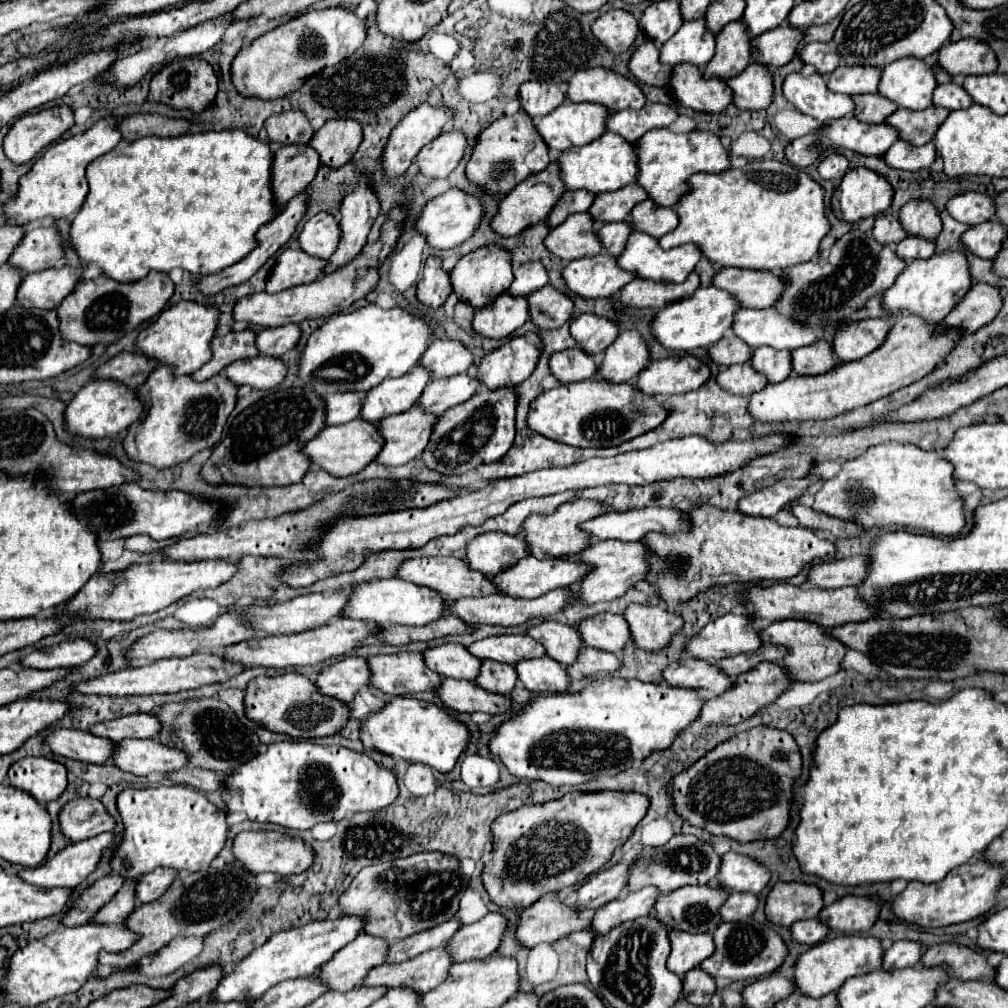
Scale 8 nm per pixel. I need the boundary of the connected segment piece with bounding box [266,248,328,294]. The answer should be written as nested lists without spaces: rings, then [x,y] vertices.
[[[288,248],[278,256],[278,262],[266,282],[266,292],[274,294],[298,284],[314,282],[324,274],[326,264],[328,264],[326,260],[310,256],[304,250]]]

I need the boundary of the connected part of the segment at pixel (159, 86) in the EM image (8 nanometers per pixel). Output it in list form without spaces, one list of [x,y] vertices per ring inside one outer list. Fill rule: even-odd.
[[[174,58],[168,62],[150,82],[150,94],[154,100],[164,102],[174,108],[188,108],[192,112],[202,112],[202,106],[206,108],[218,90],[218,78],[212,66],[206,60],[200,58]]]

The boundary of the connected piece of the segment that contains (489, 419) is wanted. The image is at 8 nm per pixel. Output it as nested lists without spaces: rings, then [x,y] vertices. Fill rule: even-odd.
[[[496,388],[496,390],[480,390],[462,406],[454,406],[446,410],[438,424],[434,426],[432,438],[422,452],[422,460],[428,468],[442,472],[446,476],[462,474],[472,470],[474,466],[496,462],[502,458],[516,436],[516,402],[518,394],[514,388]]]

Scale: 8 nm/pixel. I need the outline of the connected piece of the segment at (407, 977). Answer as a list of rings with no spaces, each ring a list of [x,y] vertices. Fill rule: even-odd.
[[[436,948],[418,954],[406,962],[376,966],[374,970],[370,970],[364,984],[388,986],[388,988],[410,986],[424,994],[448,978],[450,966],[452,966],[452,958],[446,952],[446,948]]]

